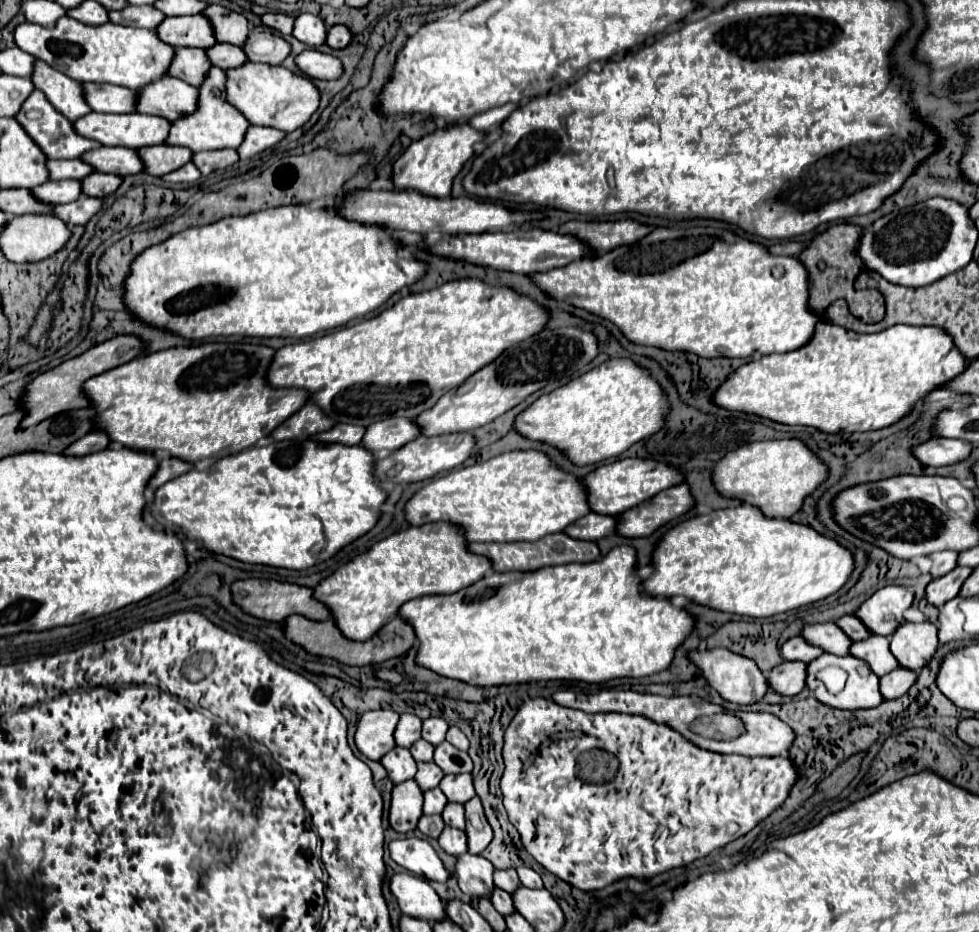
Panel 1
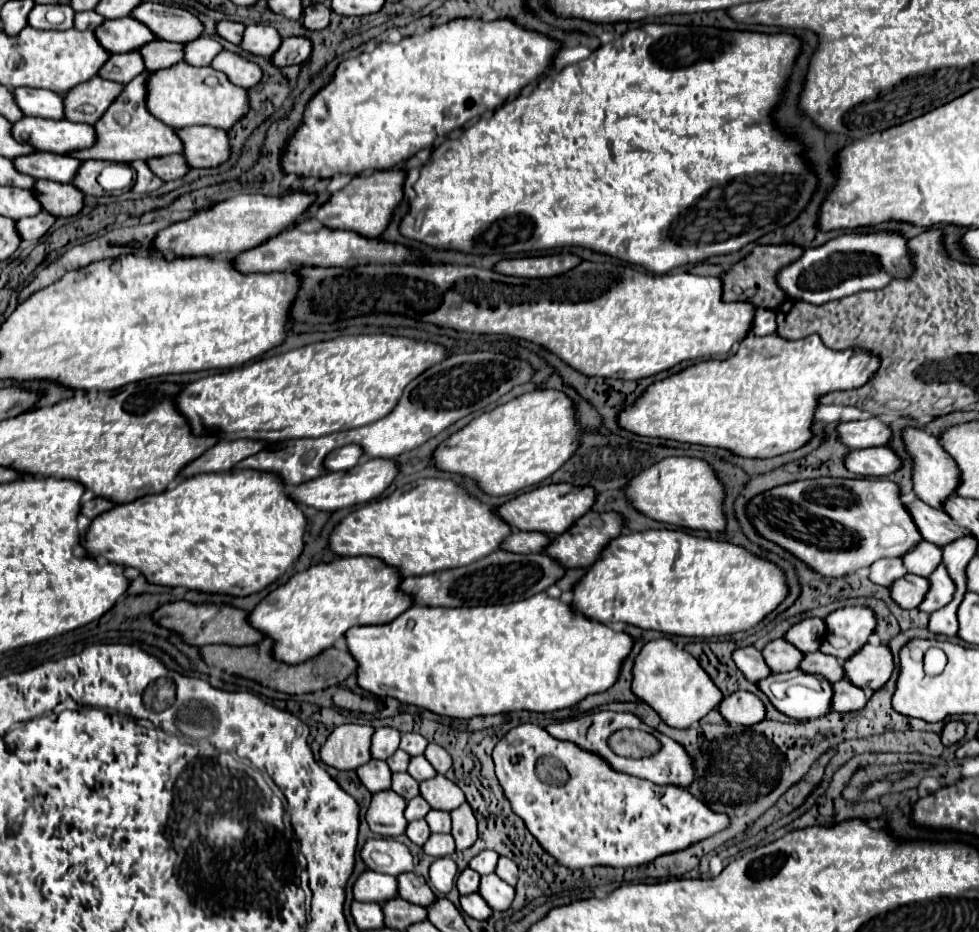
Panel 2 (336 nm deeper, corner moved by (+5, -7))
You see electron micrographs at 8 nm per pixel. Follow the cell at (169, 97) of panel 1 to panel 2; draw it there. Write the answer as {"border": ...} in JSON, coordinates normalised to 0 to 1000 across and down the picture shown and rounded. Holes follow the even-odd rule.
{"border":[[[92,84],[92,88],[84,88],[82,92],[76,92],[65,101],[65,127],[72,131],[86,131],[86,133],[96,133],[102,122],[112,114],[114,107],[118,107],[118,101],[123,101],[125,90],[110,88],[106,84]],[[84,112],[94,112],[98,116],[96,122],[82,122],[80,114]]]}

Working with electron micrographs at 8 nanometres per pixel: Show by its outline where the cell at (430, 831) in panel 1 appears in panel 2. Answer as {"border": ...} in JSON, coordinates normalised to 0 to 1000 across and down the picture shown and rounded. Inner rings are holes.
{"border":[[[425,880],[425,882],[419,882],[419,884],[417,884],[417,888],[415,888],[415,897],[417,897],[417,899],[423,903],[423,906],[431,908],[431,906],[437,901],[437,897],[439,897],[437,884],[435,884],[433,880]]]}

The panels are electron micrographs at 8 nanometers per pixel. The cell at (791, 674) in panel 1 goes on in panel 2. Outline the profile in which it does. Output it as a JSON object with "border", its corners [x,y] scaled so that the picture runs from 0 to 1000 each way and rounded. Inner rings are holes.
{"border":[[[760,740],[740,749],[733,758],[733,764],[744,777],[758,777],[758,779],[768,779],[772,775],[778,775],[782,766],[776,749]]]}

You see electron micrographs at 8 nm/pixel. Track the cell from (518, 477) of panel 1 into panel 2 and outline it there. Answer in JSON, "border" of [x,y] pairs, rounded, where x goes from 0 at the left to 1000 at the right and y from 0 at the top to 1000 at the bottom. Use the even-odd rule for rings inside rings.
{"border":[[[429,513],[402,526],[394,534],[372,541],[370,545],[349,556],[335,577],[335,588],[343,597],[382,597],[394,607],[404,609],[411,620],[468,609],[503,594],[505,590],[509,590],[511,582],[523,571],[523,567],[505,552],[505,545],[507,543],[496,543],[484,536],[458,513]]]}

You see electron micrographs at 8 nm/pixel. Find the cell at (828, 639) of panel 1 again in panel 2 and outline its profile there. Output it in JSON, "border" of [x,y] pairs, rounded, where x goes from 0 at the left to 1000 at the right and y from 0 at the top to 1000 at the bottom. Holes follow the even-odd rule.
{"border":[[[795,685],[795,687],[789,687],[787,691],[780,693],[778,704],[780,704],[780,710],[787,717],[787,721],[793,723],[793,721],[811,719],[817,712],[817,706],[821,702],[817,702],[817,697],[813,697],[809,691]]]}

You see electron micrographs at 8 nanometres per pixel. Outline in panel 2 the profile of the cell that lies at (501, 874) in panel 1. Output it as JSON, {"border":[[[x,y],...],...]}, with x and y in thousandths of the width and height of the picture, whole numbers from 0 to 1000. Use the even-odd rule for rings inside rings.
{"border":[[[492,912],[488,918],[484,918],[484,921],[480,923],[480,931],[486,933],[488,938],[501,938],[501,936],[505,936],[505,931],[507,931],[507,921],[509,921],[507,914],[503,914],[503,912]]]}

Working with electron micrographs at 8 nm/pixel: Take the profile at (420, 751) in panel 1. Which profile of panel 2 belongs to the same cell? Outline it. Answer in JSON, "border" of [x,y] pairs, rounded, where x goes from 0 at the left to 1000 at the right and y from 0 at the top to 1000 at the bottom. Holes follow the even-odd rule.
{"border":[[[404,805],[404,807],[394,815],[394,820],[396,820],[396,824],[398,824],[400,828],[415,828],[417,818],[419,818],[419,811],[413,809],[411,805]]]}

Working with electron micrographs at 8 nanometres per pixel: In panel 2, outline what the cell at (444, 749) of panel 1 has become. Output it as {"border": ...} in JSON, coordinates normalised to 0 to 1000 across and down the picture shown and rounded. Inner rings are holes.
{"border":[[[423,811],[423,813],[419,815],[417,830],[419,830],[421,835],[425,835],[427,839],[431,839],[431,837],[437,837],[437,835],[445,833],[445,828],[441,826],[441,820],[437,820],[433,811]]]}

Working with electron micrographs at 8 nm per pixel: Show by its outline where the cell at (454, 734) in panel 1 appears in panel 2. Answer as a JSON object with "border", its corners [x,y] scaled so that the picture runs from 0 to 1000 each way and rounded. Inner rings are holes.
{"border":[[[437,798],[433,811],[435,811],[435,815],[443,822],[443,826],[445,826],[447,830],[456,830],[458,824],[462,822],[462,813],[460,813],[458,807],[456,807],[451,800],[447,800],[447,798]]]}

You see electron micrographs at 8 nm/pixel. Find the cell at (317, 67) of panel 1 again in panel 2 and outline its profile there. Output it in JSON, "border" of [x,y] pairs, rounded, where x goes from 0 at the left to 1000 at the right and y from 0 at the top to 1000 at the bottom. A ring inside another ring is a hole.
{"border":[[[227,54],[225,58],[221,58],[215,71],[223,77],[229,77],[233,86],[245,94],[255,94],[266,88],[266,73],[239,56]]]}

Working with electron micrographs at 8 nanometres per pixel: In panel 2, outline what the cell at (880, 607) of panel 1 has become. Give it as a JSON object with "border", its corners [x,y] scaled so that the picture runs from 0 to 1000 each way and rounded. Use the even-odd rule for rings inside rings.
{"border":[[[864,650],[850,657],[844,665],[844,680],[838,689],[838,700],[866,708],[872,704],[893,678],[895,663],[885,650]]]}

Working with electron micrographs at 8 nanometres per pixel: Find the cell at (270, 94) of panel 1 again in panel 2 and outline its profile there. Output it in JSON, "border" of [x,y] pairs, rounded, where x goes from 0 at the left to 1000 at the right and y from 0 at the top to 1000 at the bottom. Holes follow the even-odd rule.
{"border":[[[182,67],[168,75],[157,75],[149,86],[149,116],[151,120],[170,133],[174,129],[174,137],[188,135],[221,135],[227,139],[237,137],[251,120],[253,120],[253,103],[251,97],[239,92],[229,84],[229,79],[212,73],[200,73],[190,67]]]}

